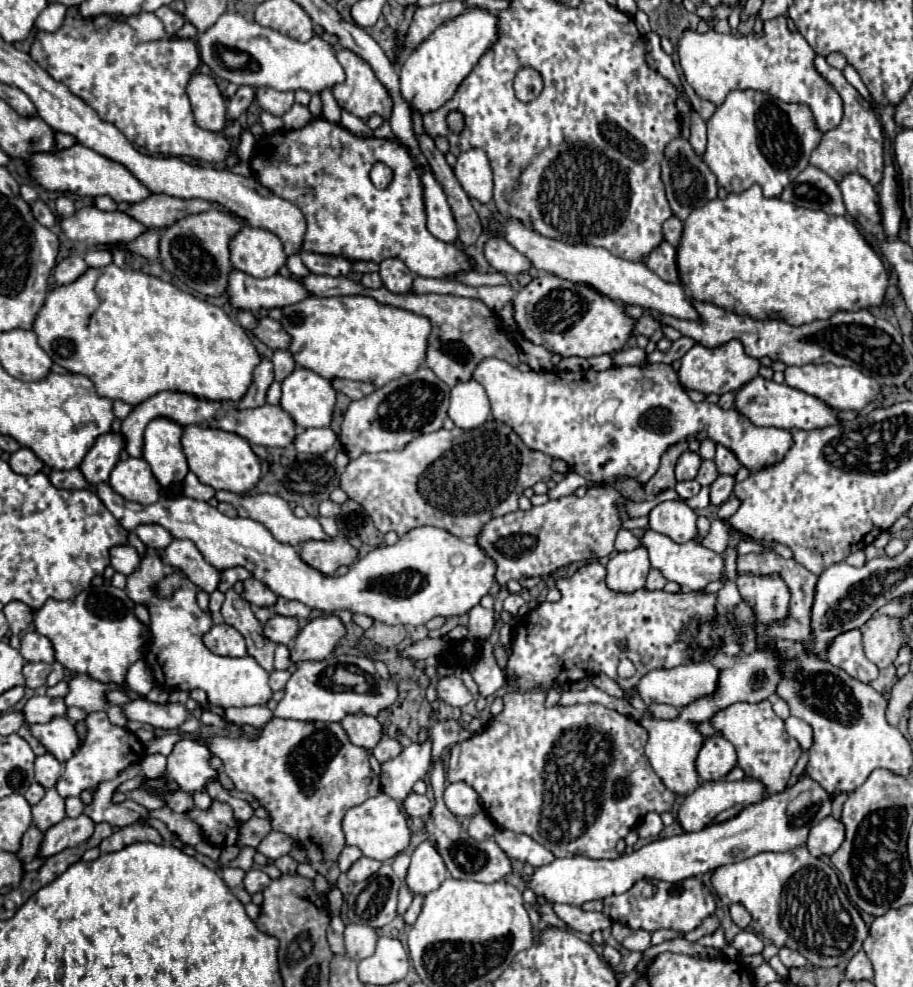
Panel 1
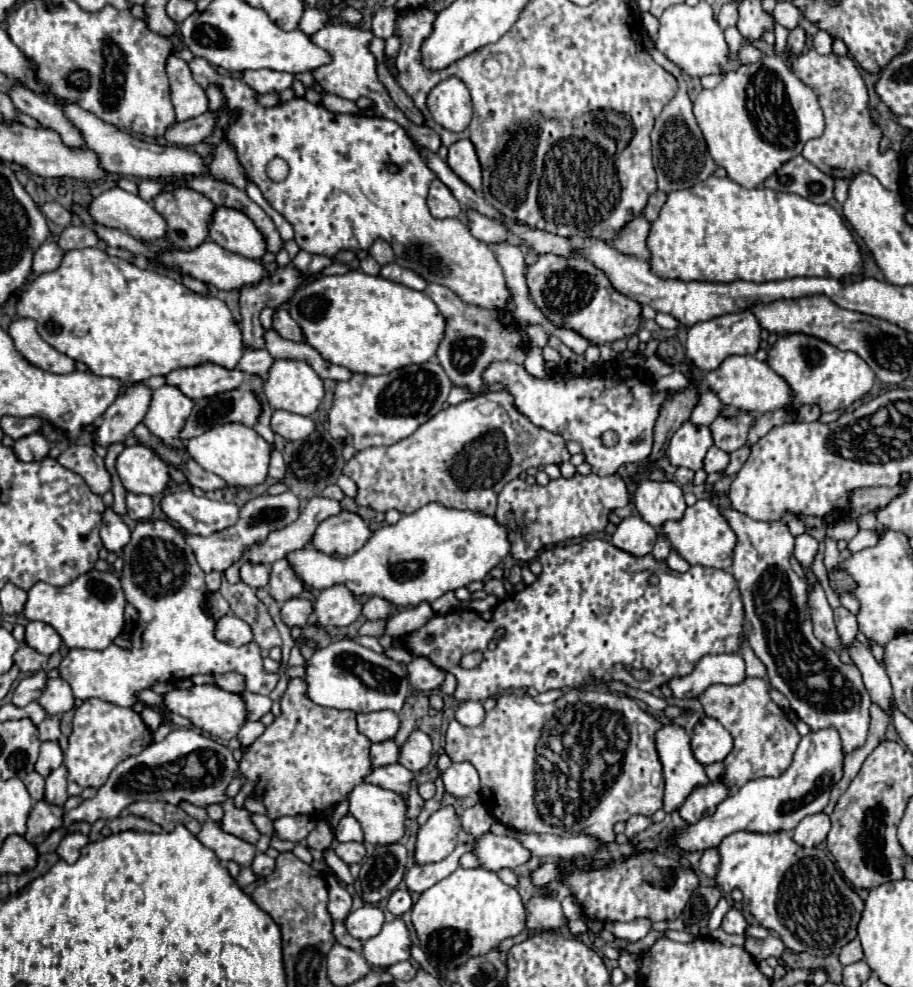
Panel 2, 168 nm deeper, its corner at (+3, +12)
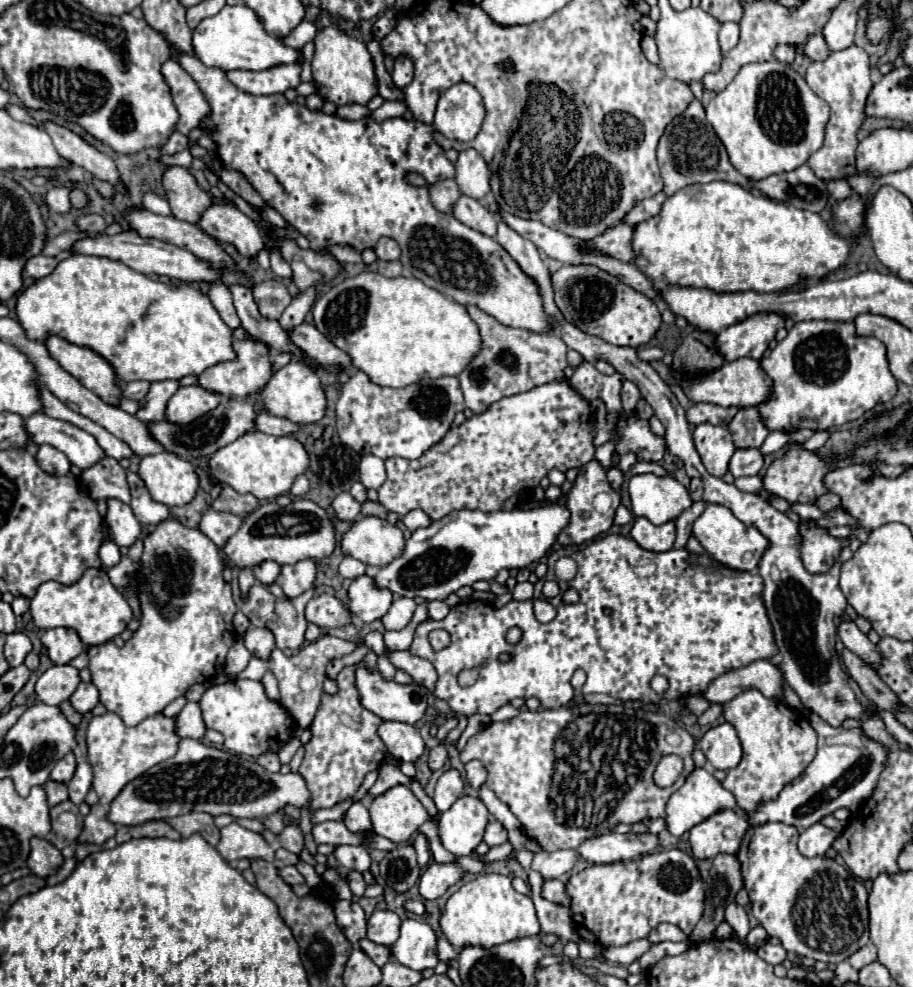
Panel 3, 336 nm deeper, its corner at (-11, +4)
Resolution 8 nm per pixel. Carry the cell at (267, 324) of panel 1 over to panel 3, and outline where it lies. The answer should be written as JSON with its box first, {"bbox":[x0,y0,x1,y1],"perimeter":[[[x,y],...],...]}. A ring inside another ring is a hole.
{"bbox":[290,322,352,368],"perimeter":[[[302,322],[290,332],[290,340],[306,352],[312,360],[316,360],[320,366],[340,366],[340,368],[350,368],[352,360],[350,356],[336,348],[326,336],[322,336],[312,324]]]}

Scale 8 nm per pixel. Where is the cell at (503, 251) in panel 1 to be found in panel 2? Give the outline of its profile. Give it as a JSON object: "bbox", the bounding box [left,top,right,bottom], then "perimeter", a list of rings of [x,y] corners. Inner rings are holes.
{"bbox":[468,210,510,244],"perimeter":[[[468,210],[468,228],[474,238],[486,242],[486,244],[502,244],[510,240],[510,232],[506,226],[494,218],[482,216],[474,210]]]}

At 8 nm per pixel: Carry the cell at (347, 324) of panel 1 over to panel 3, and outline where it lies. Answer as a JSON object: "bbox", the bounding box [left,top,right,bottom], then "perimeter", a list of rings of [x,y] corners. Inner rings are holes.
{"bbox":[312,272,480,388],"perimeter":[[[362,272],[332,286],[312,308],[314,326],[338,348],[350,354],[352,366],[364,370],[368,378],[378,386],[404,388],[422,378],[460,376],[460,372],[472,362],[472,356],[480,352],[480,332],[476,322],[468,316],[466,306],[446,298],[442,292],[428,288],[416,278],[384,278],[378,272]]]}

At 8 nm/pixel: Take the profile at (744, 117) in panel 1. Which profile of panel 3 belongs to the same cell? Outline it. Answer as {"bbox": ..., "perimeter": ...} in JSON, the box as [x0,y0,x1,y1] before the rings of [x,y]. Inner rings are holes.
{"bbox":[706,58,828,180],"perimeter":[[[776,58],[740,68],[734,80],[706,106],[706,118],[726,146],[732,166],[752,180],[762,180],[770,174],[780,174],[802,166],[808,156],[822,146],[828,114],[828,104],[808,88],[806,80],[792,70],[792,66],[782,64]]]}

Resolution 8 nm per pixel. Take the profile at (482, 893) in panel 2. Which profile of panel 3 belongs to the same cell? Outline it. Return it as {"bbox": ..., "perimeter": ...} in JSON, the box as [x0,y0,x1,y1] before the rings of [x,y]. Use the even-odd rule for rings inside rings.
{"bbox":[440,874,540,950],"perimeter":[[[482,874],[476,880],[466,882],[446,902],[446,912],[440,918],[440,926],[456,950],[470,944],[492,948],[516,938],[540,934],[540,924],[530,896],[516,892],[512,888],[512,880],[502,874]]]}

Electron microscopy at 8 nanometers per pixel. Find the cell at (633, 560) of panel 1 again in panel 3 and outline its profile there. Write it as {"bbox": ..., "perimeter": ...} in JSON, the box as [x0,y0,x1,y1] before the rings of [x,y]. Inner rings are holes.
{"bbox":[630,518,676,552],"perimeter":[[[636,518],[630,536],[646,550],[666,552],[666,550],[672,550],[672,546],[674,546],[676,522],[670,520],[668,524],[654,526],[648,518]]]}

